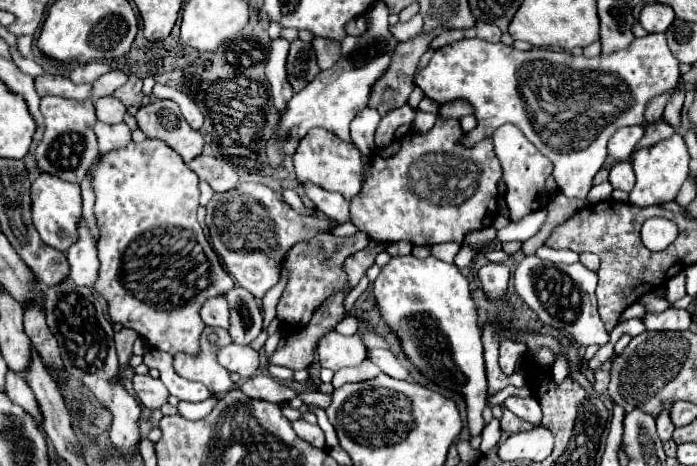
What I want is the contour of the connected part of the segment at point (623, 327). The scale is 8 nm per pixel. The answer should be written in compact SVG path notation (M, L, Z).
M631 318L631 320L625 320L625 322L621 322L621 324L617 324L615 328L613 328L613 332L611 332L611 344L615 344L619 338L621 338L621 334L631 334L631 336L637 336L637 334L641 334L641 332L645 332L647 328L645 328L645 324L643 324L643 318Z

